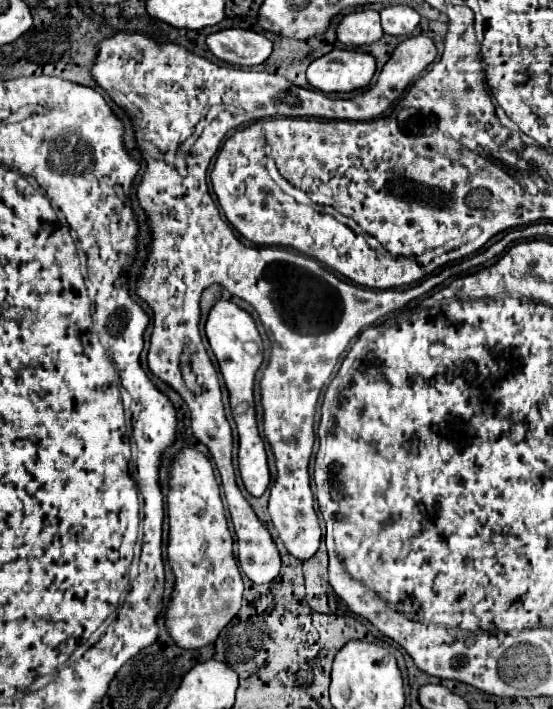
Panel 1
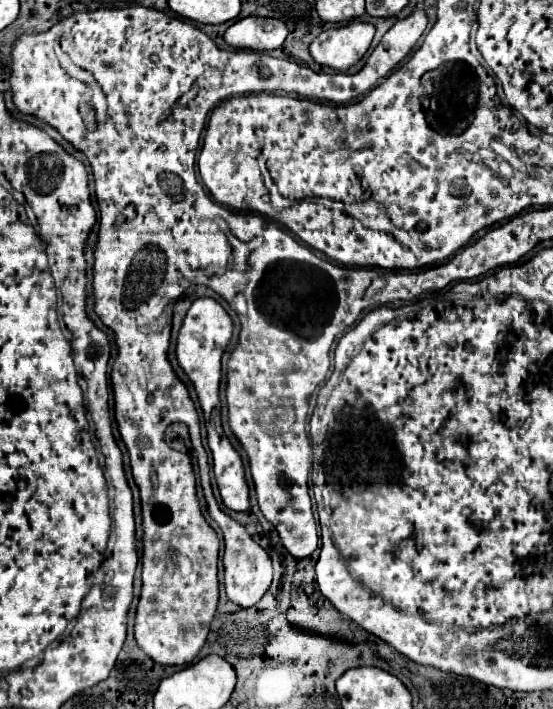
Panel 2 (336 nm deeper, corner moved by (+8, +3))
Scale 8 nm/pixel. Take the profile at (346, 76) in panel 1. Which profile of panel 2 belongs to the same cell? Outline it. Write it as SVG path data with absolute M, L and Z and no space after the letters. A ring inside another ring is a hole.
M350 22L340 28L324 30L318 40L310 44L312 58L336 70L348 70L370 48L374 26L370 22Z

